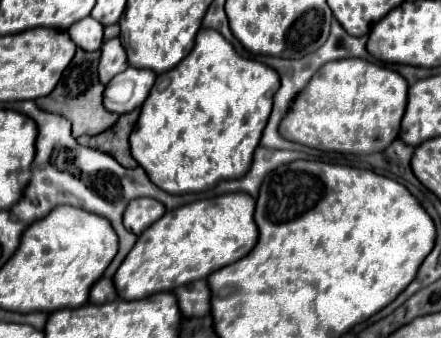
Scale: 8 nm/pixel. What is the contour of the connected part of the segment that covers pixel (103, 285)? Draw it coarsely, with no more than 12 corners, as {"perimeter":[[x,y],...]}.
{"perimeter":[[107,277],[91,289],[91,303],[117,299],[117,289]]}

